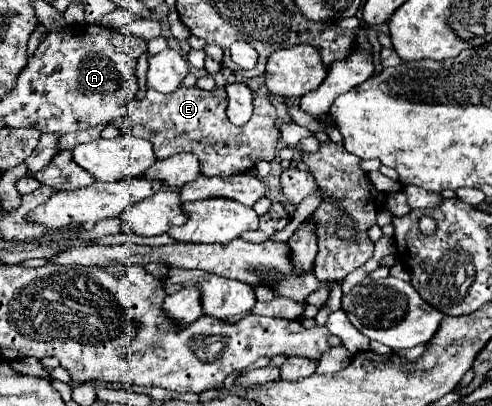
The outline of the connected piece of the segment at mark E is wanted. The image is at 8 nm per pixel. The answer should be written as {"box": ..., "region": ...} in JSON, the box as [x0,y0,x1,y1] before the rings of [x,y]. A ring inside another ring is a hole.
{"box":[126,86,280,176],"region":[[[180,86],[172,94],[160,94],[156,90],[146,90],[142,100],[136,100],[136,108],[128,108],[126,122],[128,130],[140,138],[154,144],[156,158],[168,158],[178,152],[192,152],[200,160],[200,172],[204,176],[232,176],[254,170],[260,160],[276,158],[276,140],[280,132],[276,130],[276,108],[266,96],[254,98],[254,114],[248,124],[232,126],[226,116],[228,98],[222,88],[212,92],[200,90],[196,86]],[[278,136],[278,138],[276,138]]]}

